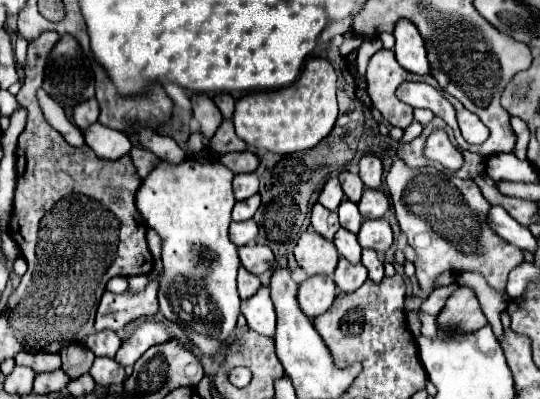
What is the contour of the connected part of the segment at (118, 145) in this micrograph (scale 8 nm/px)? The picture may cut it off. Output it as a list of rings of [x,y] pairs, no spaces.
[[[92,124],[88,130],[84,130],[86,144],[94,150],[94,154],[102,160],[118,160],[126,156],[132,148],[128,136],[118,130],[104,128],[102,124]]]

